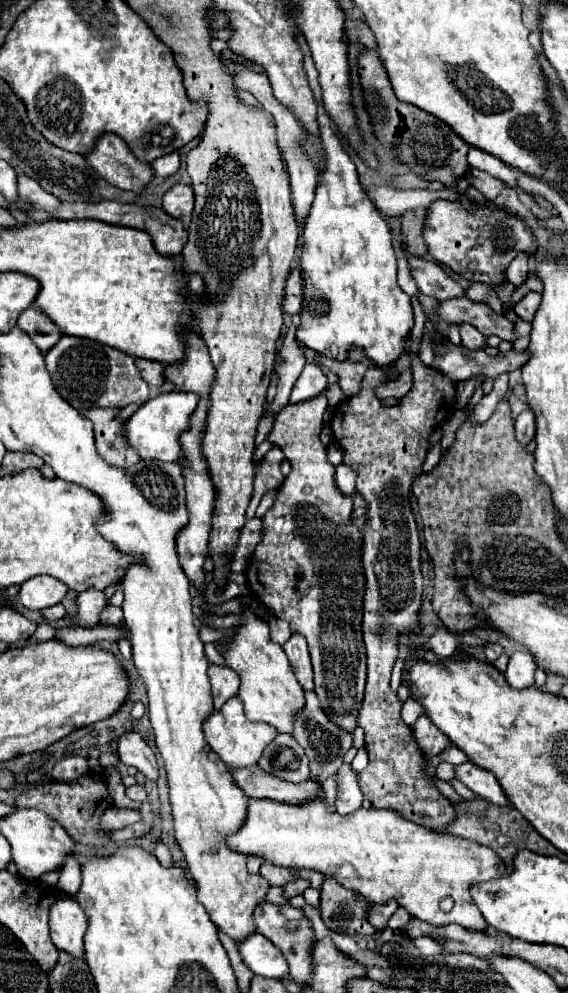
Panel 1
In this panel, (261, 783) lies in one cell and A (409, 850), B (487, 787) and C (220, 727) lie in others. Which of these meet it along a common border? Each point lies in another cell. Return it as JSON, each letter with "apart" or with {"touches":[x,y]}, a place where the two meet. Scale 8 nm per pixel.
{"A":{"touches":[285,803]},"B":"apart","C":{"touches":[244,767]}}

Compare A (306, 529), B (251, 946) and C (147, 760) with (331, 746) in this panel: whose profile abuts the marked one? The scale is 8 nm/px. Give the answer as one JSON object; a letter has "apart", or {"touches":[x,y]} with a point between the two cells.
{"A":{"touches":[327,716]},"B":"apart","C":"apart"}

